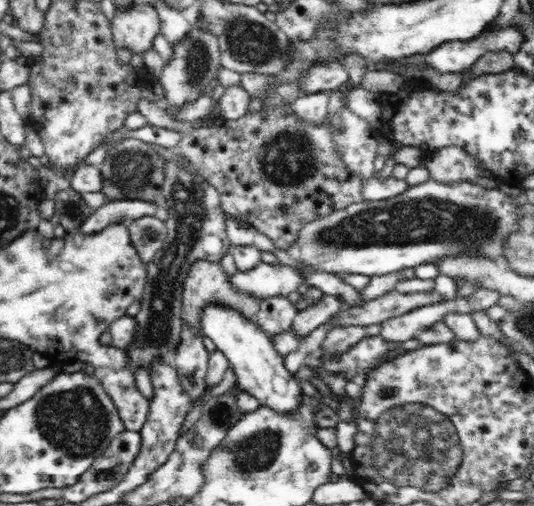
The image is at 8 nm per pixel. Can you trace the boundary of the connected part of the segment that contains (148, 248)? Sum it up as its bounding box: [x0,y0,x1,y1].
[127,216,167,263]

